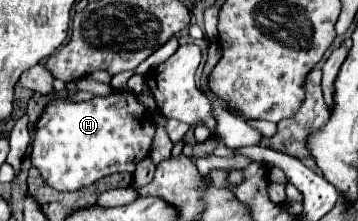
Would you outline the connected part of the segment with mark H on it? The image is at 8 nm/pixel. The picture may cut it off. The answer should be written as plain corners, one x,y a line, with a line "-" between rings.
113,91
107,97
93,97
91,101
49,101
43,115
37,121
31,161
41,171
45,183
51,185
53,189
77,191
111,173
121,173
121,171
133,173
135,155
137,161
149,155
153,135
155,135
155,121
151,119
151,115
145,113
145,107
129,91
121,91
121,93

